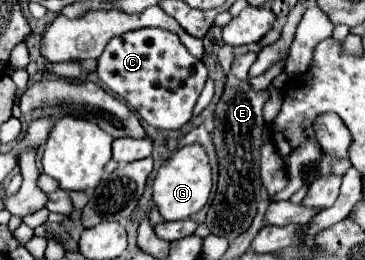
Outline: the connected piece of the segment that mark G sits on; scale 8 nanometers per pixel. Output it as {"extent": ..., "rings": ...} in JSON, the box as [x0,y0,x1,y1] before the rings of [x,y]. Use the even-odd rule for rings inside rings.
{"extent":[153,143,213,221],"rings":[[[193,143],[193,145],[185,145],[179,151],[175,151],[161,165],[153,181],[153,201],[165,221],[189,219],[191,215],[203,209],[203,205],[209,199],[211,187],[213,187],[213,179],[211,179],[211,165],[209,165],[207,151],[203,145]]]}

